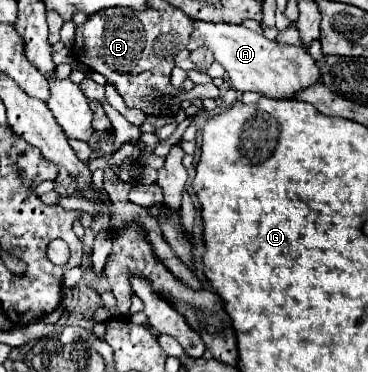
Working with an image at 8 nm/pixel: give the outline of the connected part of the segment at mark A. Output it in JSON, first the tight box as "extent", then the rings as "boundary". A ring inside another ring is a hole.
{"extent":[195,21,321,99],"boundary":[[[195,21],[195,35],[205,41],[205,47],[213,51],[215,61],[225,67],[229,81],[237,91],[257,91],[271,99],[293,99],[295,93],[319,83],[321,79],[317,63],[303,47],[279,45],[277,41],[269,41],[261,33],[249,31],[243,25],[211,25]]]}

